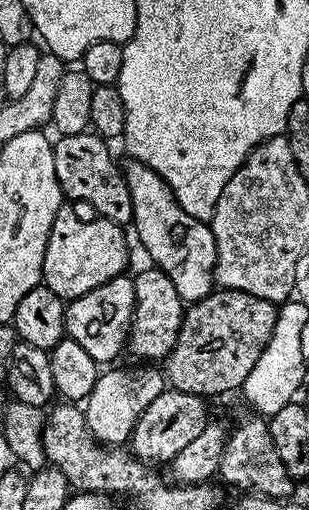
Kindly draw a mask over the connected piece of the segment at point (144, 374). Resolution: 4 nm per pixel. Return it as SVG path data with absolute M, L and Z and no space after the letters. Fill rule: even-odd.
M133 364L137 366L125 366L122 370L113 370L117 368L109 368L106 372L98 373L95 380L95 388L90 392L89 397L83 403L83 413L85 415L85 423L93 437L98 443L114 448L120 447L122 444L128 443L133 437L133 429L139 420L139 416L143 416L143 412L147 412L147 404L151 404L151 400L155 400L155 396L159 396L167 388L167 379L160 369L157 370L153 364Z

